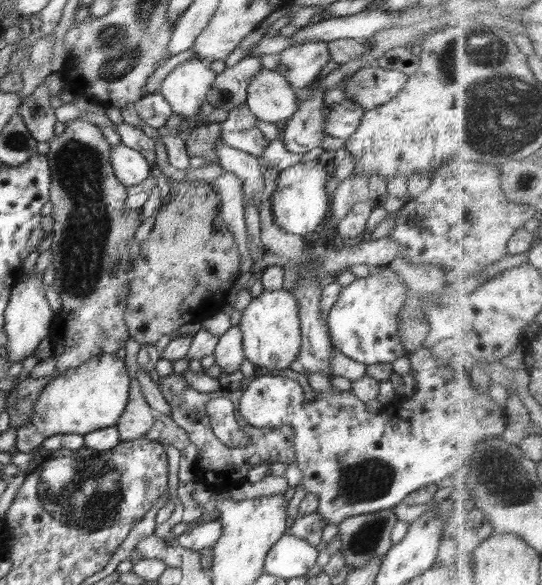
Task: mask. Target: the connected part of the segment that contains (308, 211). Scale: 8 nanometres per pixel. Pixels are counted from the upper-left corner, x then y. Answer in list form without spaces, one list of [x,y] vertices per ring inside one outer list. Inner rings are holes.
[[[320,160],[305,161],[279,171],[277,188],[272,194],[271,204],[274,219],[285,232],[301,236],[308,232],[313,235],[314,230],[327,221],[330,205],[325,189],[325,166],[326,163]]]

